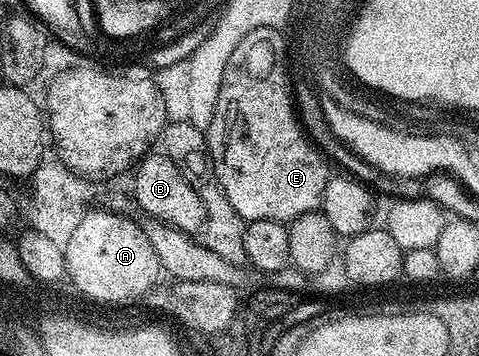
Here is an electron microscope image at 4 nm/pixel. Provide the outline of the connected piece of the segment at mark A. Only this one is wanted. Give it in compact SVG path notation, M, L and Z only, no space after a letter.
M95 207L80 219L76 231L72 231L72 239L64 246L66 250L66 272L80 292L94 303L101 303L106 307L126 307L137 297L151 292L160 277L160 266L156 251L152 251L152 243L148 243L148 235L141 224L138 225L130 217L121 217L118 213L109 213L106 207Z

